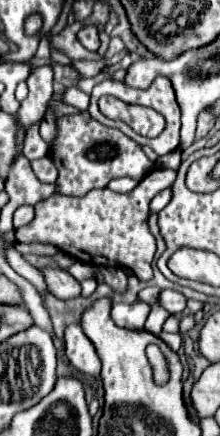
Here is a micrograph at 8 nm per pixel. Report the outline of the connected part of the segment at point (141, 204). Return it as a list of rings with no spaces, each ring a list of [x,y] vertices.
[[[156,167],[126,197],[118,197],[118,193],[114,193],[110,189],[92,189],[84,197],[52,195],[52,197],[40,201],[36,205],[36,217],[34,217],[34,221],[30,221],[28,225],[16,229],[16,239],[20,243],[48,243],[48,245],[54,245],[56,249],[72,255],[74,259],[80,253],[86,253],[90,257],[104,257],[100,261],[110,263],[114,267],[132,269],[134,275],[140,281],[150,281],[153,277],[152,263],[156,253],[156,240],[152,233],[148,231],[148,225],[146,225],[146,221],[148,221],[148,203],[150,203],[150,199],[156,193],[160,193],[166,187],[170,187],[174,183],[174,179],[176,179],[176,171],[174,169]]]

